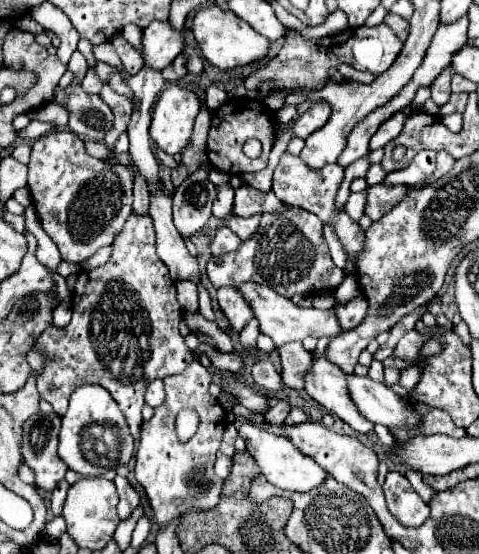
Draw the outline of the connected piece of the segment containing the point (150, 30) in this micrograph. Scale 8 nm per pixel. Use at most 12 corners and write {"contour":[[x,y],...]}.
{"contour":[[169,21],[143,31],[145,61],[165,69],[185,47]]}

